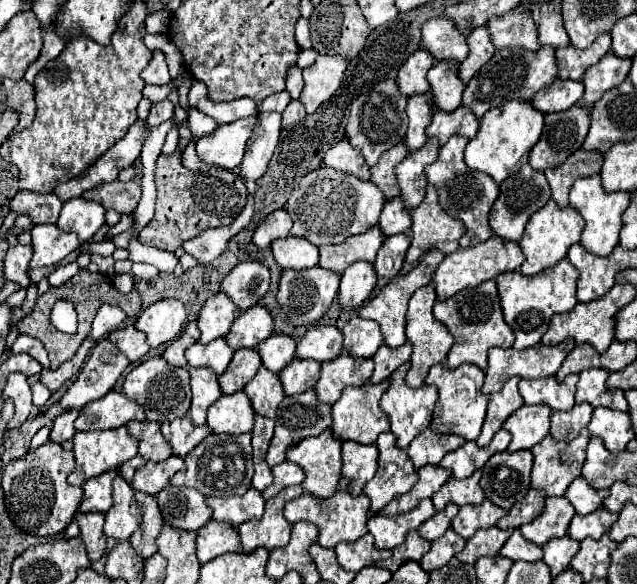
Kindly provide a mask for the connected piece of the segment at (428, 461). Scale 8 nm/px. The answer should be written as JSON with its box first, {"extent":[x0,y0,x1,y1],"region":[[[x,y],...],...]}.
{"extent":[408,429,464,469],"region":[[[430,429],[422,431],[408,447],[408,455],[416,469],[424,465],[438,465],[442,457],[464,443],[458,435],[436,435]]]}

